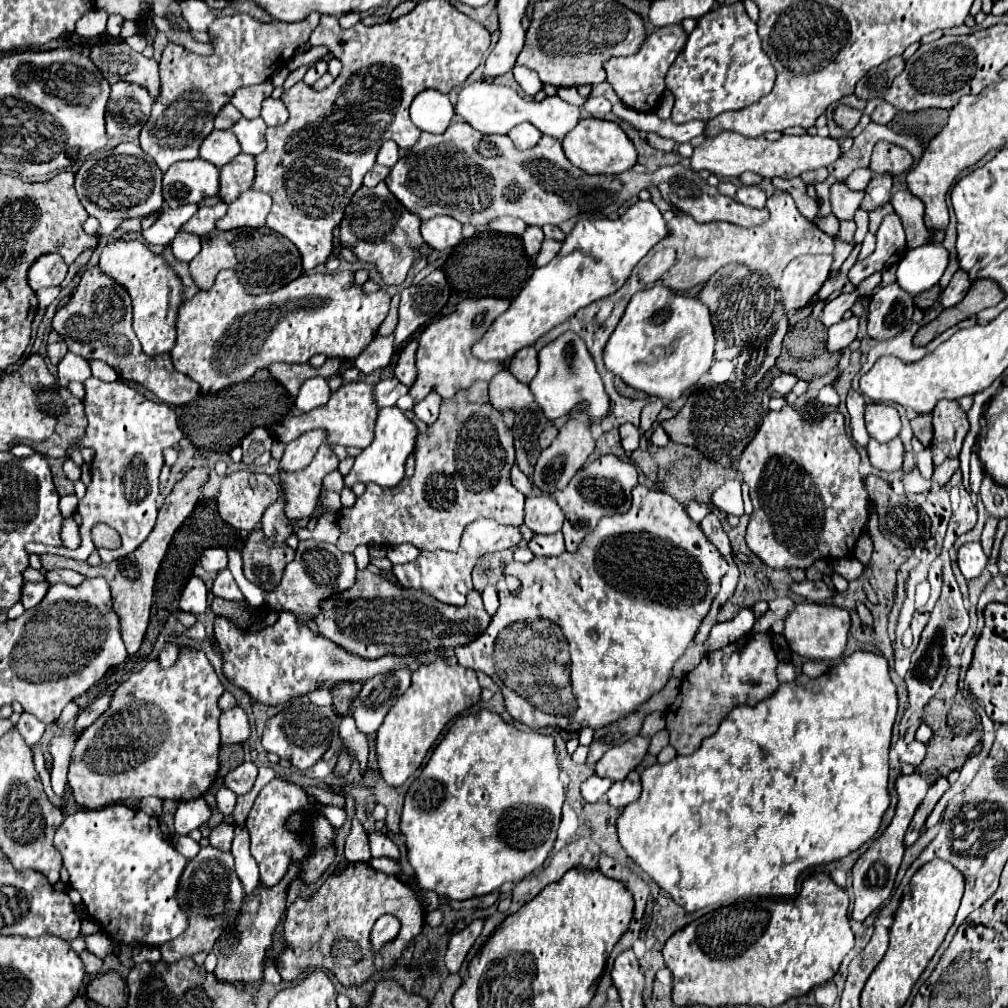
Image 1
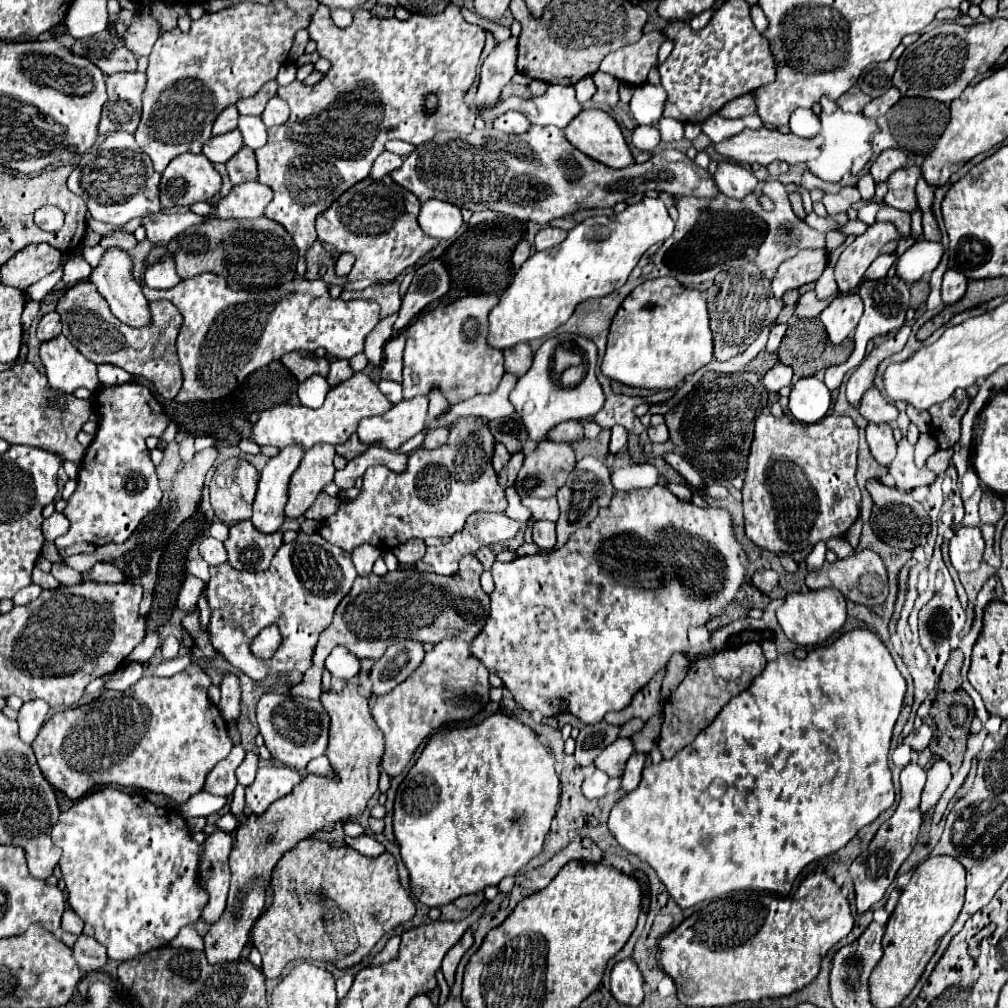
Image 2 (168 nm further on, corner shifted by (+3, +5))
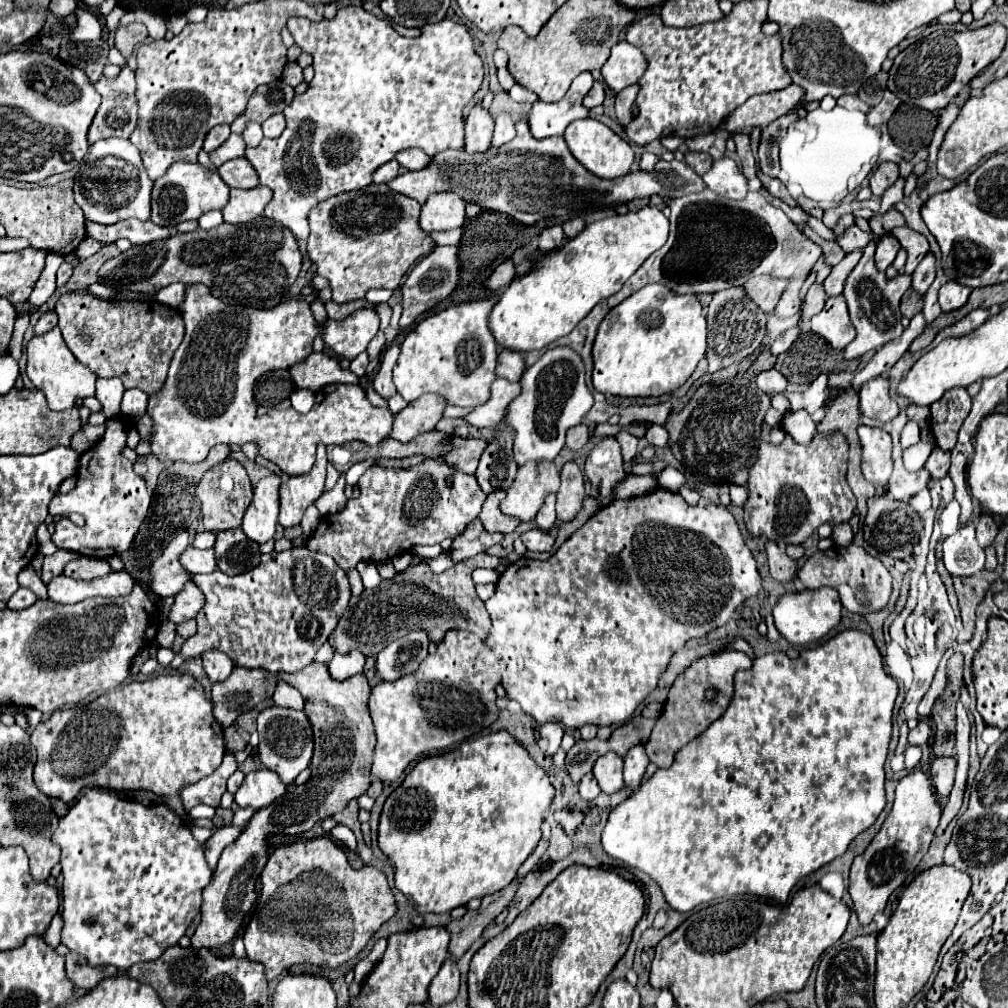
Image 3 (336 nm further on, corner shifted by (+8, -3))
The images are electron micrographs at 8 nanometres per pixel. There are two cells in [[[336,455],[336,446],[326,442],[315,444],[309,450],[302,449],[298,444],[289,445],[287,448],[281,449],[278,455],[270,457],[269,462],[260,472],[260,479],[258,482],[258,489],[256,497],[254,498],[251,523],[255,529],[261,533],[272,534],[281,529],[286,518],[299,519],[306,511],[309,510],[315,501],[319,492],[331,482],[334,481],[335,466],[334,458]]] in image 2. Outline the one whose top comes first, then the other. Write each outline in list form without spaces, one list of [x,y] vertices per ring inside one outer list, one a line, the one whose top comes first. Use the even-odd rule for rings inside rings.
[[[326,442],[306,450],[301,463],[291,476],[285,515],[299,519],[309,510],[319,492],[334,481],[336,446]]]
[[[298,444],[289,445],[287,448],[281,449],[278,455],[270,457],[269,462],[260,472],[260,479],[258,482],[258,489],[256,497],[254,498],[251,523],[255,529],[261,533],[272,534],[281,529],[285,523],[285,506],[288,501],[288,488],[290,485],[291,476],[301,463],[302,458],[305,456],[305,449],[299,447]]]

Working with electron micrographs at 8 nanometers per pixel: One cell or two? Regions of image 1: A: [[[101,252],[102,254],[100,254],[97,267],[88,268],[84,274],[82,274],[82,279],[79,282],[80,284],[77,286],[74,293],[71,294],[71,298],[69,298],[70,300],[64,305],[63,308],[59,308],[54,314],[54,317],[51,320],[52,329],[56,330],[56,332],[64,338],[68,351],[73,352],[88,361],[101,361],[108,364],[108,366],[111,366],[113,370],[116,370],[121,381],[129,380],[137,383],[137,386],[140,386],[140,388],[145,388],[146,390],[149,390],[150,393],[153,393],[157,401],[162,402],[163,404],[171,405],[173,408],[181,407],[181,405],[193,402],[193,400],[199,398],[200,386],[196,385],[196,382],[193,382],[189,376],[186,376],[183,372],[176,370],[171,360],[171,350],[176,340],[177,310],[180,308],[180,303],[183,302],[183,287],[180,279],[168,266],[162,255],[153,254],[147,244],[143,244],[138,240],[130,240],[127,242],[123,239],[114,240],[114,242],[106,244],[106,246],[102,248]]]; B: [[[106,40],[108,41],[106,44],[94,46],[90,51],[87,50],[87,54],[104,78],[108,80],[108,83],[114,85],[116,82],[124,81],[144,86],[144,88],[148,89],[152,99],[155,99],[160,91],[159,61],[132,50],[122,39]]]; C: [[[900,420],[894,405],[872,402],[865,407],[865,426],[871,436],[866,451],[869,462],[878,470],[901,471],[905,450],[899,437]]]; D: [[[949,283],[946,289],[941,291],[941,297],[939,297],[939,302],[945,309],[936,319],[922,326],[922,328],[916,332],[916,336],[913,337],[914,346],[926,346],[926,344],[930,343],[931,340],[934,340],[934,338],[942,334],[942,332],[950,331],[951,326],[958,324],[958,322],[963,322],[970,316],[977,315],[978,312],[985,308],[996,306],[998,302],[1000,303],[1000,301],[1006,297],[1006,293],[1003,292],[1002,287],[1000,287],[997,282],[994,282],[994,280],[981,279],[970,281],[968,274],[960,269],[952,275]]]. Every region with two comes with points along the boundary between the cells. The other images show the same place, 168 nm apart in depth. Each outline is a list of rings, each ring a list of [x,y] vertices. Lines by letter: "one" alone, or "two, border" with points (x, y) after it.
A: two, border (96, 268), (127, 292), (131, 306), (131, 328), (143, 350), (148, 355), (170, 352)
B: one
C: two, border (898, 436), (896, 435), (885, 442), (878, 441), (873, 437), (871, 438)
D: two, border (973, 281), (963, 298), (945, 309)

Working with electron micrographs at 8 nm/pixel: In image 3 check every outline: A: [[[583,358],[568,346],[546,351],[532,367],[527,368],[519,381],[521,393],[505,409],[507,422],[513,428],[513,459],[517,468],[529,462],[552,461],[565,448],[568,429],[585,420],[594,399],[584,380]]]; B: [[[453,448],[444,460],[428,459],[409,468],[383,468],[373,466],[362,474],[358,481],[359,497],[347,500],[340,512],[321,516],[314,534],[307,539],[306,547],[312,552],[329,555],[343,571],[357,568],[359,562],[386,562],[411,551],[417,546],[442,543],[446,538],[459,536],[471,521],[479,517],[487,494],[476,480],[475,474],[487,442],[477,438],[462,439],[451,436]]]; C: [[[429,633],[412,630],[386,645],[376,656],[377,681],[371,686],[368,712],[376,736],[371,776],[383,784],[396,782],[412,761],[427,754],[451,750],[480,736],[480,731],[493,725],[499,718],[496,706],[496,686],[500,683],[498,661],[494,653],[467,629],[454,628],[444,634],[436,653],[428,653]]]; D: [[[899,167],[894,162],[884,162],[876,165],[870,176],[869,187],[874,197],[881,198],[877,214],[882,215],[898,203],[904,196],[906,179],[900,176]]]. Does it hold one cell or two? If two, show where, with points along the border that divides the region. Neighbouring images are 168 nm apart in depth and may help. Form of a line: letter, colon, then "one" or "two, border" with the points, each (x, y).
A: one
B: two, border (442, 460), (448, 465), (474, 476)
C: two, border (429, 653), (413, 672), (398, 676), (394, 680), (379, 679), (377, 681)
D: two, border (899, 175), (890, 186), (881, 197)

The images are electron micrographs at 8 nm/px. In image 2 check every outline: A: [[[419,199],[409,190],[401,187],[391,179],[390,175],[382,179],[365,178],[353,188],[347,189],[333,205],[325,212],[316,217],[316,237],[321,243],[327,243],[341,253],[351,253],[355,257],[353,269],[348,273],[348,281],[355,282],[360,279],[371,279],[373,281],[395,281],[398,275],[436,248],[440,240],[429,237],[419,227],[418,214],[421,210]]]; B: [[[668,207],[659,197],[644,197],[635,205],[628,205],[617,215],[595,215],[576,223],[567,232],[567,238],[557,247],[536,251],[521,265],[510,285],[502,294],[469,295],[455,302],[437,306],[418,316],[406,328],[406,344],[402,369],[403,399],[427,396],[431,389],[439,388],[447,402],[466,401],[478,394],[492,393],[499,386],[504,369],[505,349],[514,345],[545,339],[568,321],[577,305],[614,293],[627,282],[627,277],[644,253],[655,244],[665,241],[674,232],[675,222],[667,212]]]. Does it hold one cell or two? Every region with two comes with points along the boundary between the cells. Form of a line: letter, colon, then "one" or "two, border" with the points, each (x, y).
A: one
B: two, border (499, 295), (497, 304), (487, 316), (486, 340), (501, 352)

